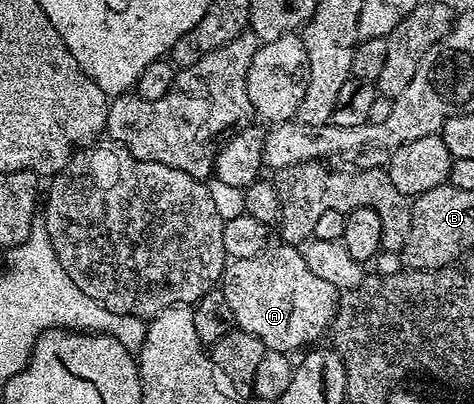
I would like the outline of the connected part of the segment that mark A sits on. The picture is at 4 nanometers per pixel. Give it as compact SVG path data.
M277 243L277 246L269 245L253 257L231 259L223 269L221 289L225 293L225 301L229 301L229 309L233 309L236 328L257 337L266 350L283 354L316 344L313 342L328 332L338 307L336 287L310 272L302 250L294 244Z

